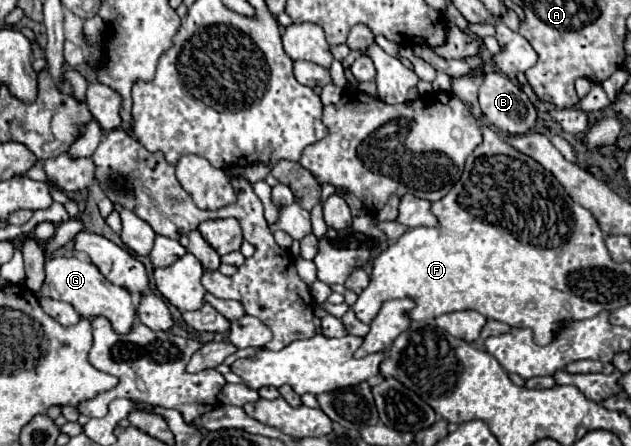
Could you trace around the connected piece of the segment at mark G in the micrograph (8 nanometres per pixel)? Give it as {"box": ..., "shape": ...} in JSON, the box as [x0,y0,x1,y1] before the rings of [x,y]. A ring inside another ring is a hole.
{"box":[39,256,135,334],"shape":[[[75,256],[71,258],[51,258],[45,262],[45,284],[41,288],[39,296],[47,296],[47,298],[55,298],[55,300],[63,300],[73,304],[73,308],[83,316],[83,318],[97,318],[97,316],[105,316],[117,334],[127,334],[133,328],[135,322],[135,304],[131,298],[131,292],[111,284],[97,266],[93,266],[87,260],[79,260]]]}

